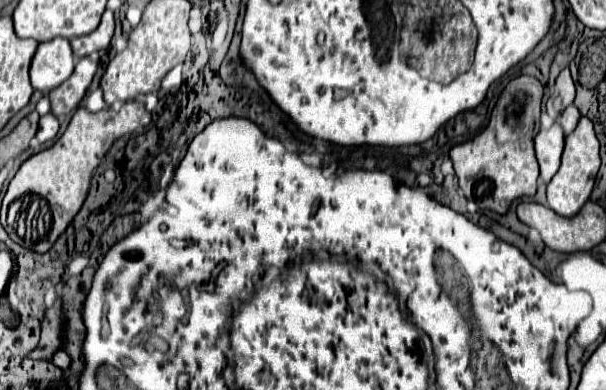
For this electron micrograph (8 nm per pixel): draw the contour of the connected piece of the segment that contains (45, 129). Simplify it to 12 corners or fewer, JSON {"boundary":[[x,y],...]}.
{"boundary":[[52,113],[40,117],[36,139],[56,139],[58,119]]}

